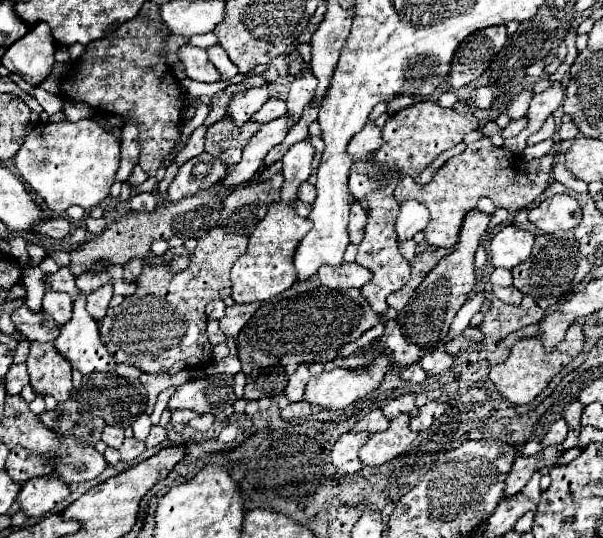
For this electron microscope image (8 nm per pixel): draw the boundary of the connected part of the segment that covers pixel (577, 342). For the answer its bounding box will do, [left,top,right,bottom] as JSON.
[489,322,585,404]

